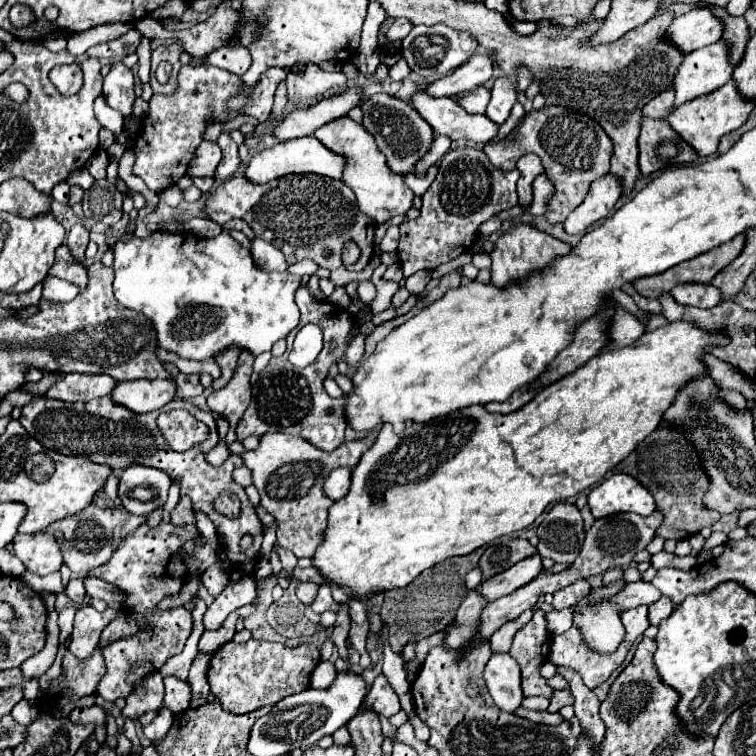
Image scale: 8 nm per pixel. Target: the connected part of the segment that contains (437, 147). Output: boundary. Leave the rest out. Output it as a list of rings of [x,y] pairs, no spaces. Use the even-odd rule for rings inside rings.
[[[437,136],[435,142],[433,142],[433,148],[429,150],[429,154],[427,154],[421,162],[417,162],[417,176],[425,176],[427,168],[429,168],[431,164],[435,164],[435,160],[439,160],[439,158],[449,150],[451,142],[453,142],[453,140],[449,140],[449,136]]]

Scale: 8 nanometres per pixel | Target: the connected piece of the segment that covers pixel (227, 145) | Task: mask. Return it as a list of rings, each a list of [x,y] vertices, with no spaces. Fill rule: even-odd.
[[[223,132],[223,134],[219,136],[217,144],[219,144],[219,148],[223,150],[223,160],[221,160],[219,168],[217,168],[215,180],[217,180],[217,182],[223,182],[223,180],[227,180],[229,176],[233,176],[233,174],[237,172],[241,160],[239,160],[239,154],[237,154],[237,144],[231,140],[229,134]]]

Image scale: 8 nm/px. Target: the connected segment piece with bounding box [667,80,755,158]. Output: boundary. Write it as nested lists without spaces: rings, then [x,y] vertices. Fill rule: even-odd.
[[[729,80],[725,86],[721,86],[719,90],[707,94],[707,96],[701,96],[701,98],[695,98],[683,106],[679,106],[677,110],[673,110],[667,118],[667,122],[673,126],[673,130],[697,152],[697,156],[705,158],[705,156],[713,156],[717,152],[717,146],[719,146],[719,140],[733,132],[733,130],[739,130],[745,120],[749,118],[751,110],[753,110],[753,102],[751,100],[745,100],[735,82]]]

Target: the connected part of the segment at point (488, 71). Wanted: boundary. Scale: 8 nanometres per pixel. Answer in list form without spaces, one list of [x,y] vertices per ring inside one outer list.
[[[475,54],[469,58],[457,72],[435,80],[429,86],[431,96],[455,96],[461,92],[469,92],[477,86],[483,86],[493,76],[493,60],[487,54]]]

